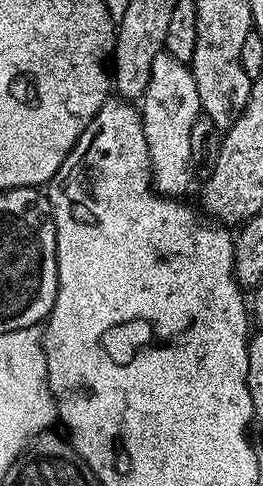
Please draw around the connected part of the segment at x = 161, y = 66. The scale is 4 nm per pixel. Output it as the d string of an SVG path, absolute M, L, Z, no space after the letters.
M165 50L160 51L158 57L154 57L154 65L150 65L150 85L146 85L142 100L142 118L148 160L152 166L152 186L165 197L183 196L183 191L194 180L190 129L194 129L194 121L201 115L198 85L194 85L191 66Z

